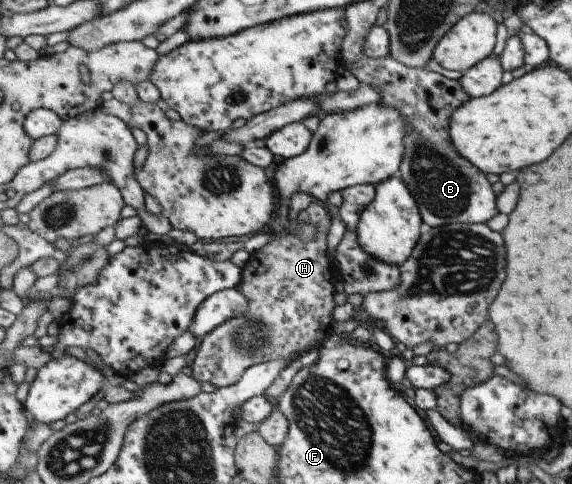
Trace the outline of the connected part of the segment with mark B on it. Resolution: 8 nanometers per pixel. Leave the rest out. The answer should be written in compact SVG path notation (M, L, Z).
M363 54L351 68L360 84L365 83L380 91L381 98L378 103L381 106L396 107L411 123L404 138L404 161L401 163L398 175L408 184L408 189L416 199L424 222L431 227L440 227L453 223L485 223L493 216L497 216L499 214L499 210L497 210L499 195L493 192L493 186L489 184L485 173L457 150L450 135L452 116L461 105L471 100L471 96L464 86L458 80L446 78L443 74L425 68L411 68L402 65L391 56L374 59Z

